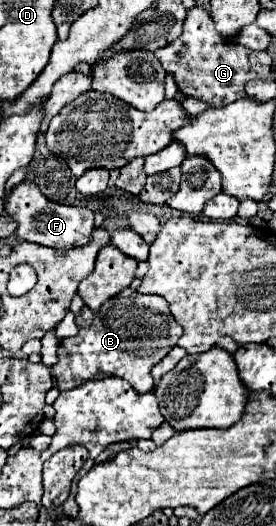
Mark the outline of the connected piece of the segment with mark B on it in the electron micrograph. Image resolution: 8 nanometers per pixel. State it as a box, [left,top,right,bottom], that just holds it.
[51,287,183,393]

